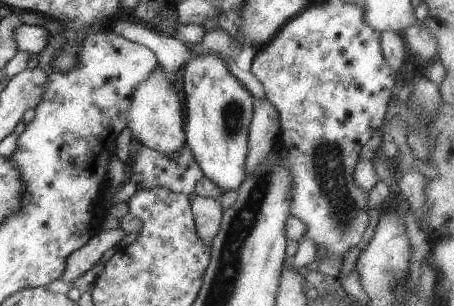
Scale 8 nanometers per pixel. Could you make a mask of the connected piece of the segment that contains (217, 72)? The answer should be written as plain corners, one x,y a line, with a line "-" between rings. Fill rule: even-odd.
214,53
196,55
182,67
185,143
202,174
220,188
221,194
237,190
246,176
244,159
254,98
228,70
222,56

